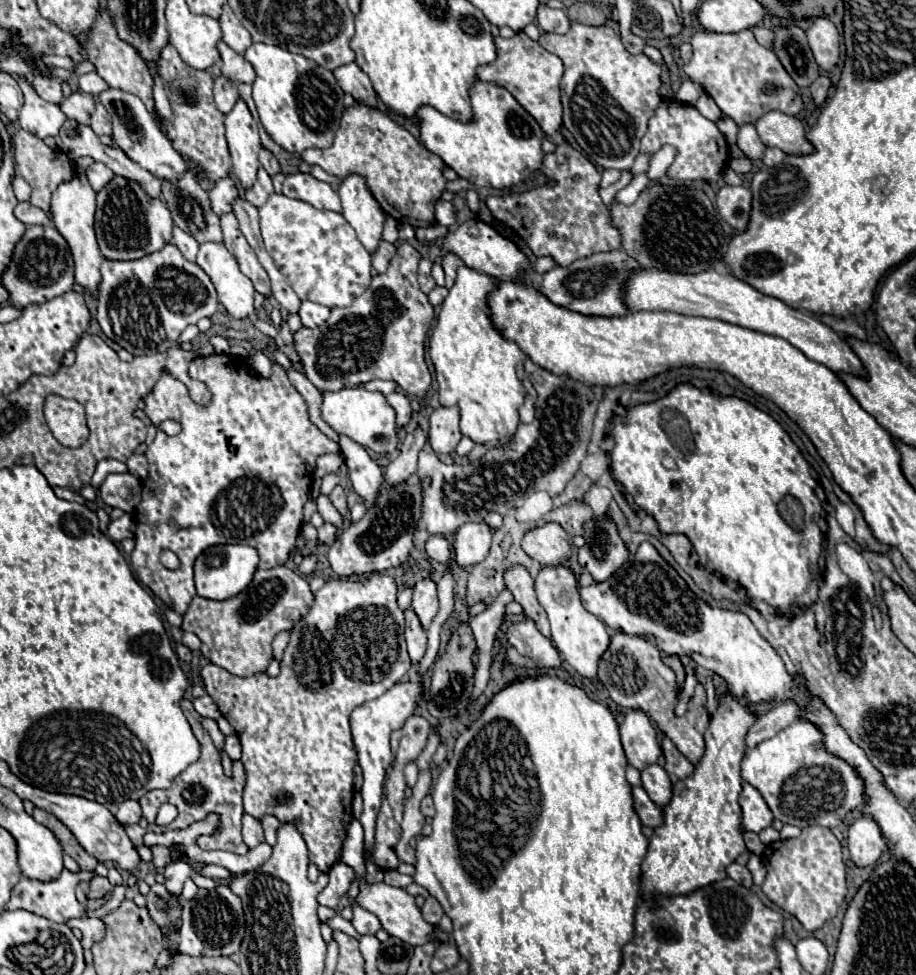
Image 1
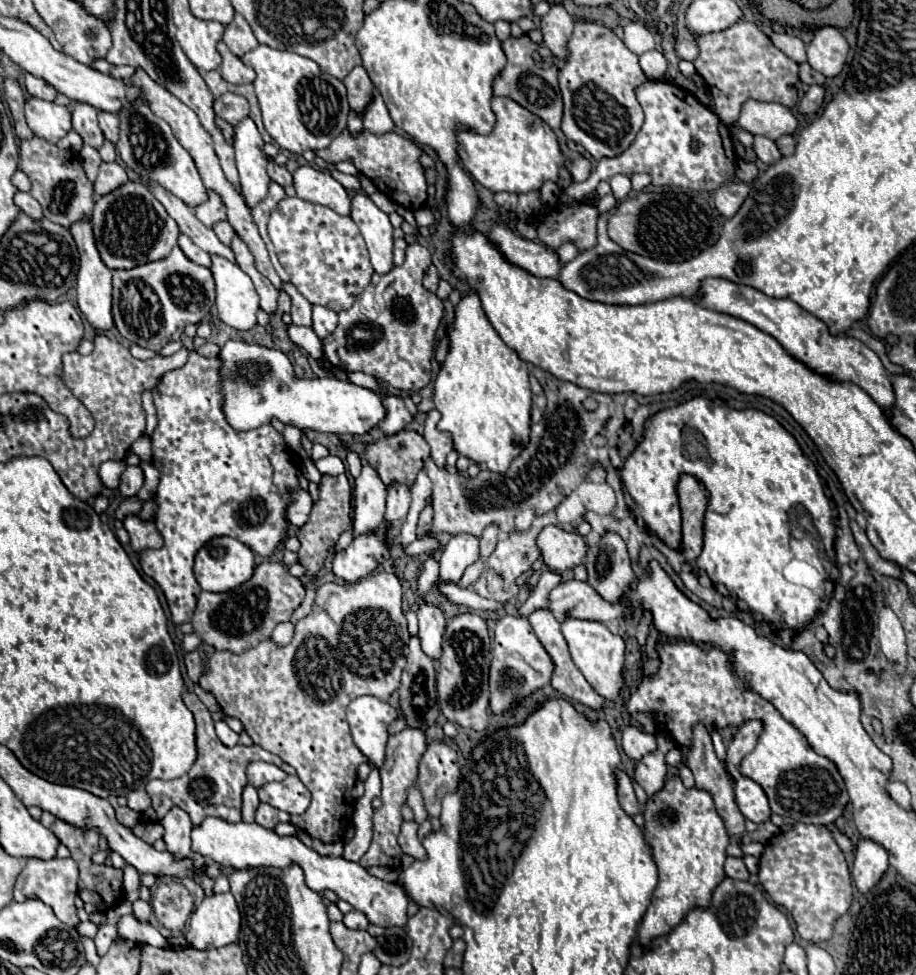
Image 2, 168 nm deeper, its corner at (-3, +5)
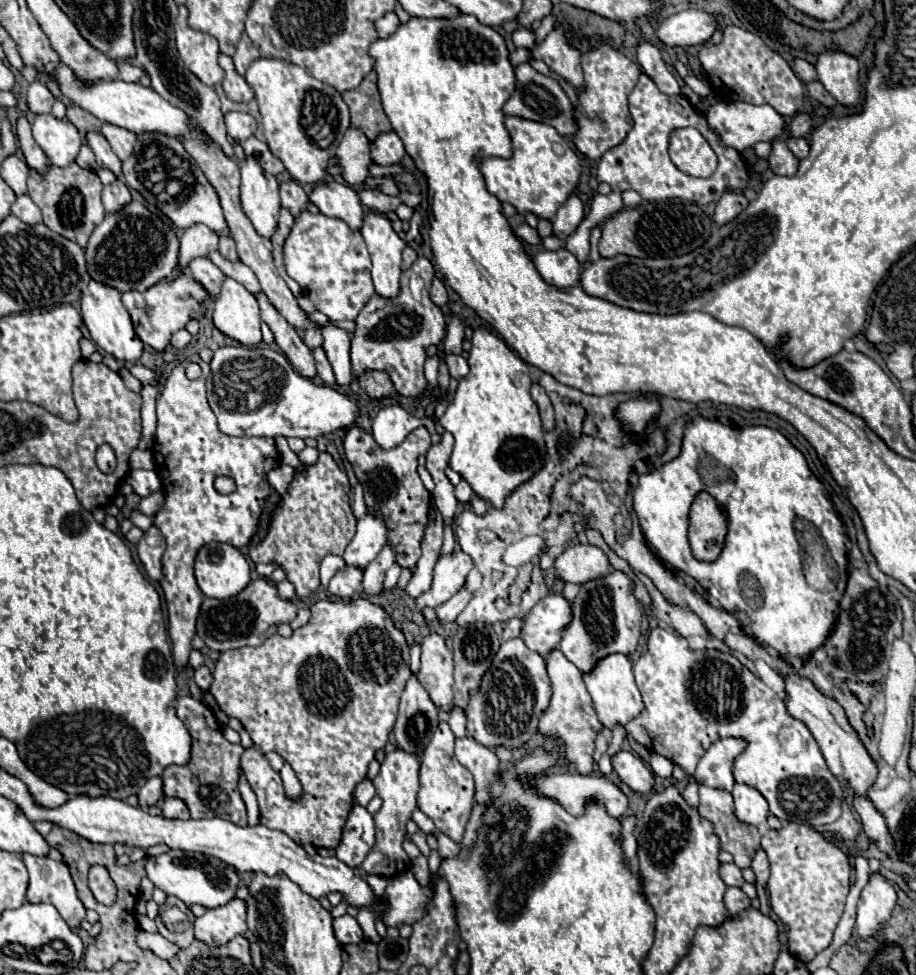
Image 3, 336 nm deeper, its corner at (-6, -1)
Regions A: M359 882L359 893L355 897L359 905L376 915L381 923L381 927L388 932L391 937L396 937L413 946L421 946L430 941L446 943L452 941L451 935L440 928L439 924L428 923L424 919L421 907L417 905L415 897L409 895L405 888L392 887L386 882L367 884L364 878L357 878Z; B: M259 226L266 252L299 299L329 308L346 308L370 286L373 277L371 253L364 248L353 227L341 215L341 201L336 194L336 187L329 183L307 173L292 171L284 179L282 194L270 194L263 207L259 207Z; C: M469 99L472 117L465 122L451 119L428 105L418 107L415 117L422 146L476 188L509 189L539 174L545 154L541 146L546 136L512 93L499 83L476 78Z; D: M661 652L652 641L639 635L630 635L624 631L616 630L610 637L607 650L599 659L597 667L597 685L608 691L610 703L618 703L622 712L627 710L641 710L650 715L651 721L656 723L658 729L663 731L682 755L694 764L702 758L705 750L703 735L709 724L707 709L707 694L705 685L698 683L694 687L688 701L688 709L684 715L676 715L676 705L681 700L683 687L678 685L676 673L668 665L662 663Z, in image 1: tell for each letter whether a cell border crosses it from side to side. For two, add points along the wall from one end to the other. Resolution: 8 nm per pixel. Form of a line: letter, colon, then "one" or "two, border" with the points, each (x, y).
A: one
B: two, border (282, 194), (309, 202), (317, 208), (340, 212)
C: one
D: one

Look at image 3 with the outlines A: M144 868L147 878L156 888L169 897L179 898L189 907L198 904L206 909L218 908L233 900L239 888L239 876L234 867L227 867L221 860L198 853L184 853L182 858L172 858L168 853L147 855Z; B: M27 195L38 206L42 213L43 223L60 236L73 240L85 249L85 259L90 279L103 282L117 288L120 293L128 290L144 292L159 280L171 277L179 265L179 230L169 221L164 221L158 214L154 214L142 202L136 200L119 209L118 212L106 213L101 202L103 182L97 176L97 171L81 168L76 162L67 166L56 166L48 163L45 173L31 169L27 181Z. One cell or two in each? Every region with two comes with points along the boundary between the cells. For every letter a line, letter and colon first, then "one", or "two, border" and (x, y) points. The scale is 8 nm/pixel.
A: one
B: two, border (107, 213), (90, 232), (85, 248)

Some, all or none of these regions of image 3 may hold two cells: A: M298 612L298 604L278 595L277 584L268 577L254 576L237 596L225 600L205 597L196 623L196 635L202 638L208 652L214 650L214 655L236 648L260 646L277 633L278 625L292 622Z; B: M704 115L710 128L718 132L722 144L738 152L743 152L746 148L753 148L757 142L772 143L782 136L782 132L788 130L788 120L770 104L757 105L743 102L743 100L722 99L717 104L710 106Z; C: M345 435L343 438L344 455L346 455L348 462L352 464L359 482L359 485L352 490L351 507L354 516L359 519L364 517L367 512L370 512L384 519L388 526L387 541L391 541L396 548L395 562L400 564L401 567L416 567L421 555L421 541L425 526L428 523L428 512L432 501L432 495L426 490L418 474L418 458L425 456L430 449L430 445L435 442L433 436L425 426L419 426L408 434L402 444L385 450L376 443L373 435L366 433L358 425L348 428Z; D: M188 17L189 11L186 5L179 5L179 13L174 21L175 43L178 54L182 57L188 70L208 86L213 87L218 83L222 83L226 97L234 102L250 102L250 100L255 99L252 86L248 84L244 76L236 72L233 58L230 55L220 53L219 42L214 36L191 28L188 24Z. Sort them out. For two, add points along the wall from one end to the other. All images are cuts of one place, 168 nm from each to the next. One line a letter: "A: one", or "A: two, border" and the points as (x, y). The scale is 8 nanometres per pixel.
A: one
B: one
C: two, border (359, 485), (362, 486), (363, 499), (367, 511)
D: two, border (219, 52), (217, 63), (224, 72), (222, 82)

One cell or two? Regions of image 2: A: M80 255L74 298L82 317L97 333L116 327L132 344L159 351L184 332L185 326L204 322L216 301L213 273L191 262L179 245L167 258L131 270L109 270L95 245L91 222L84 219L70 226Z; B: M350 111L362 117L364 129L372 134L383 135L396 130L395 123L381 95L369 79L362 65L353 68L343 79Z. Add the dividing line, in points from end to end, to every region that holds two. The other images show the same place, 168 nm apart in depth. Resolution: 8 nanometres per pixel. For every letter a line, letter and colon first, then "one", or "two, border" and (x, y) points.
A: two, border (112, 271), (111, 313), (115, 326)
B: two, border (376, 92), (374, 98), (364, 109), (362, 117)

